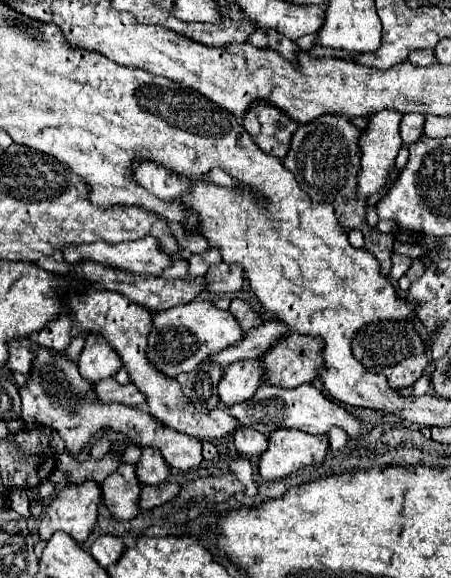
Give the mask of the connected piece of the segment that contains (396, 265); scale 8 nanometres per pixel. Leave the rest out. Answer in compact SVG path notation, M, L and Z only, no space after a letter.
M393 253L393 267L391 267L391 275L389 275L389 279L391 279L391 281L399 281L401 275L405 275L409 267L411 267L411 257Z

